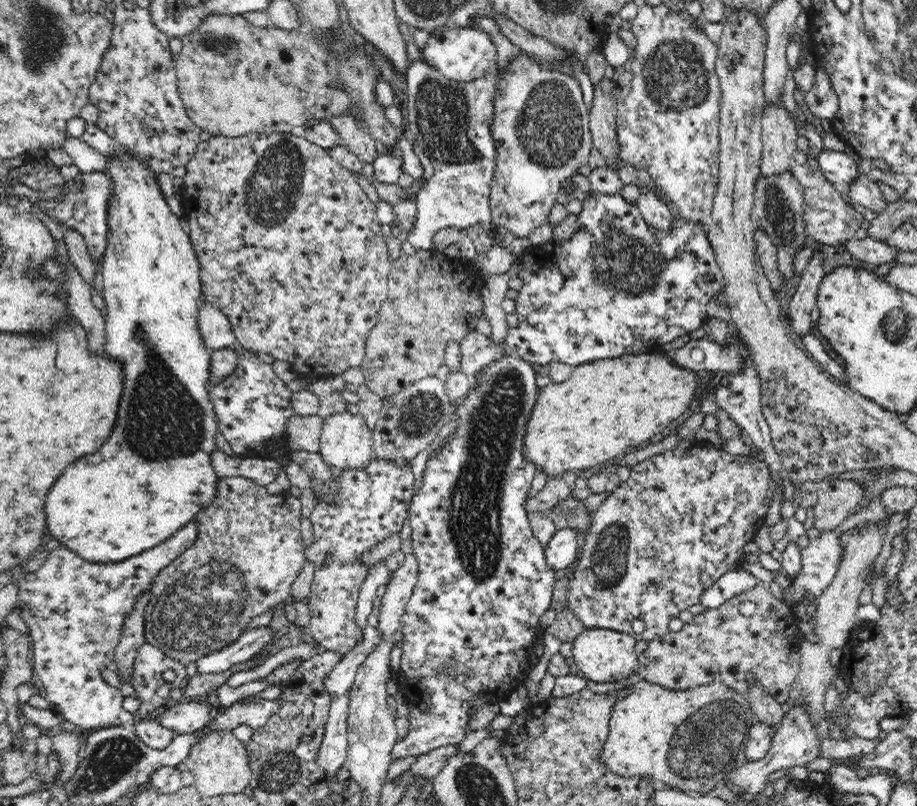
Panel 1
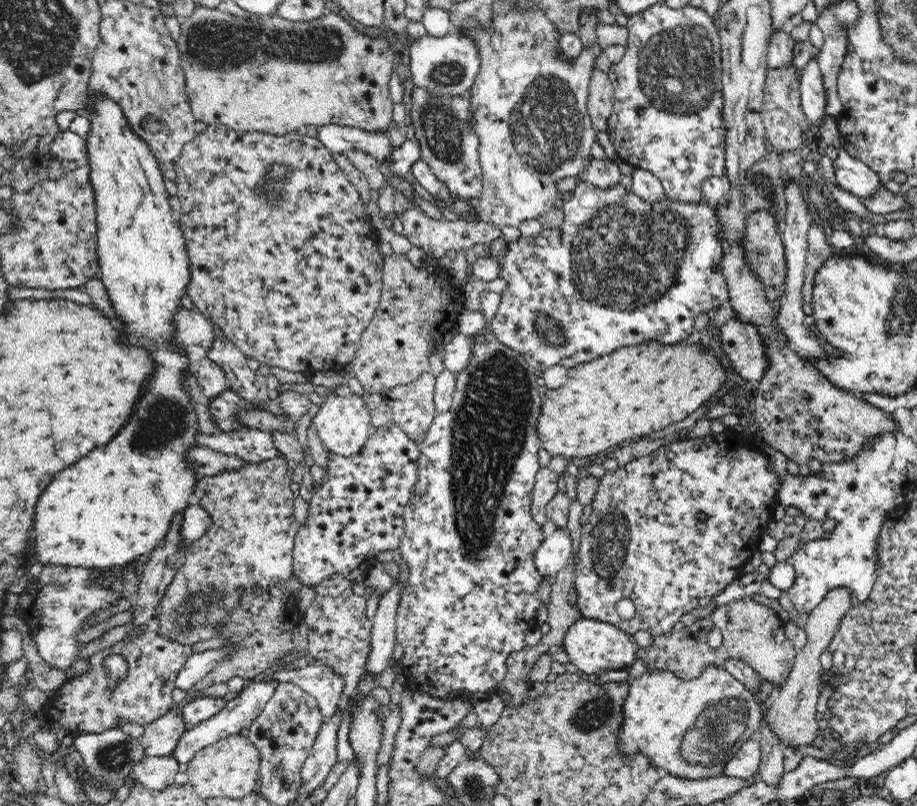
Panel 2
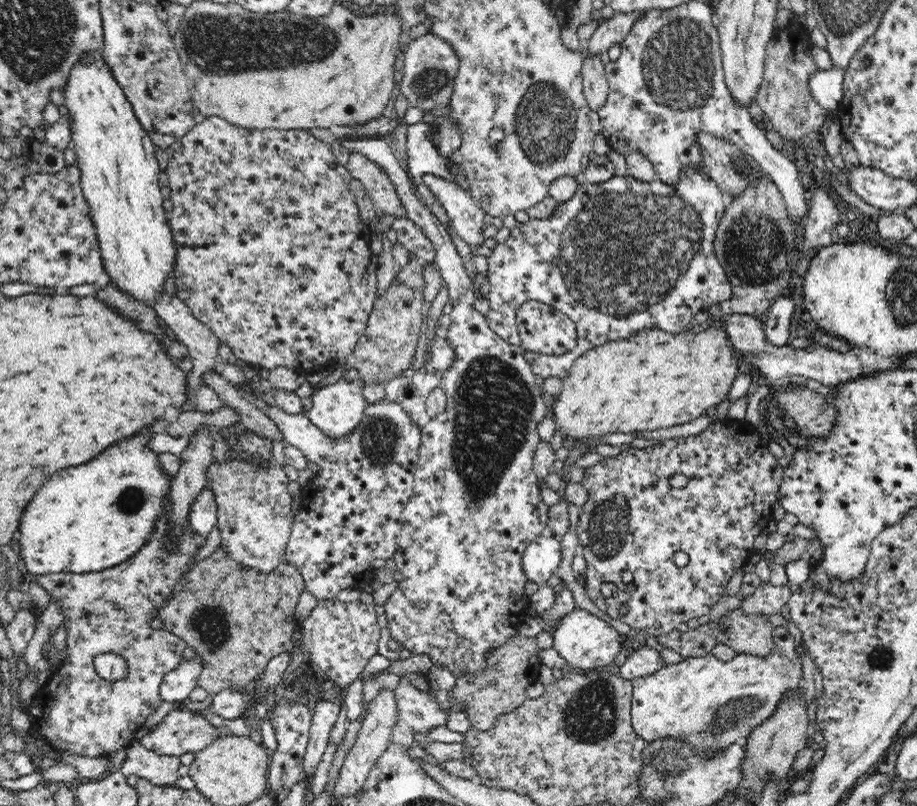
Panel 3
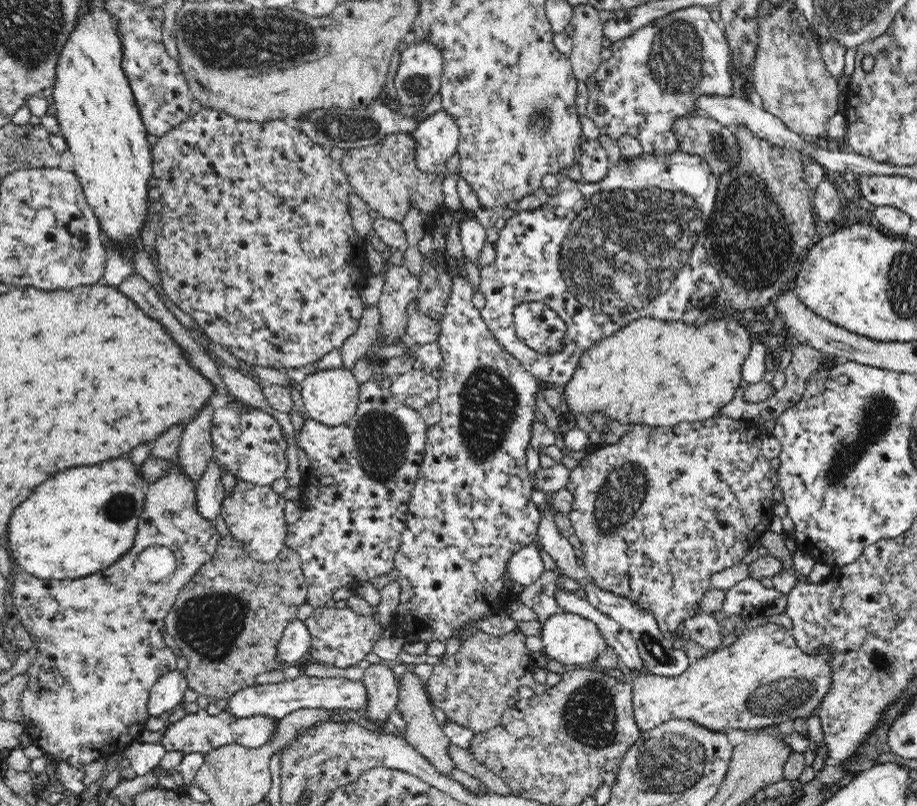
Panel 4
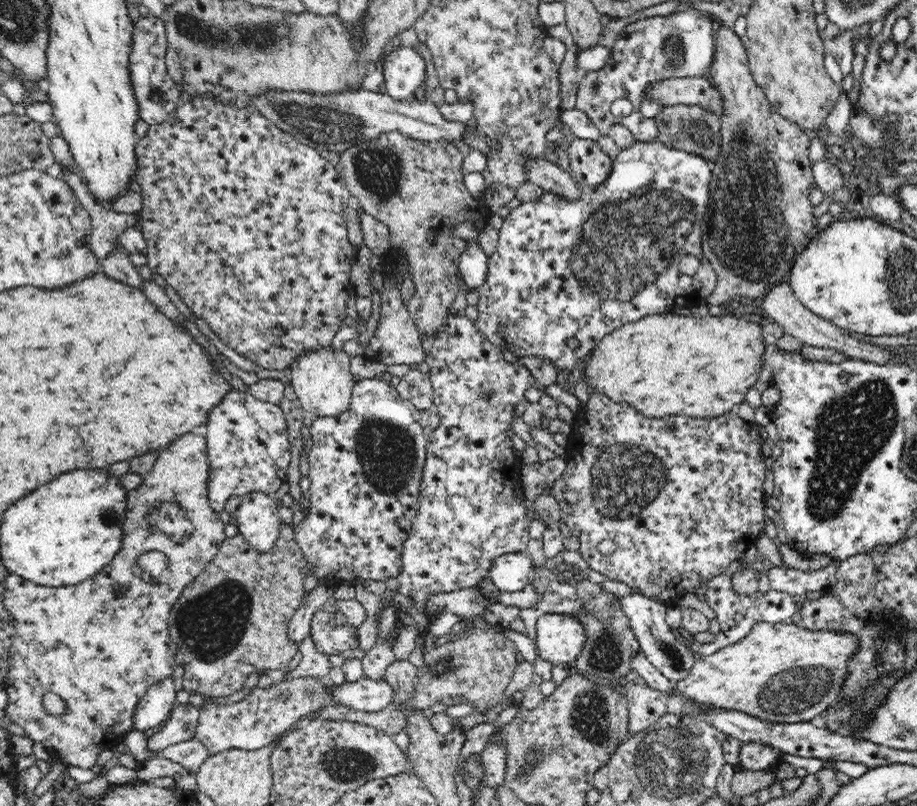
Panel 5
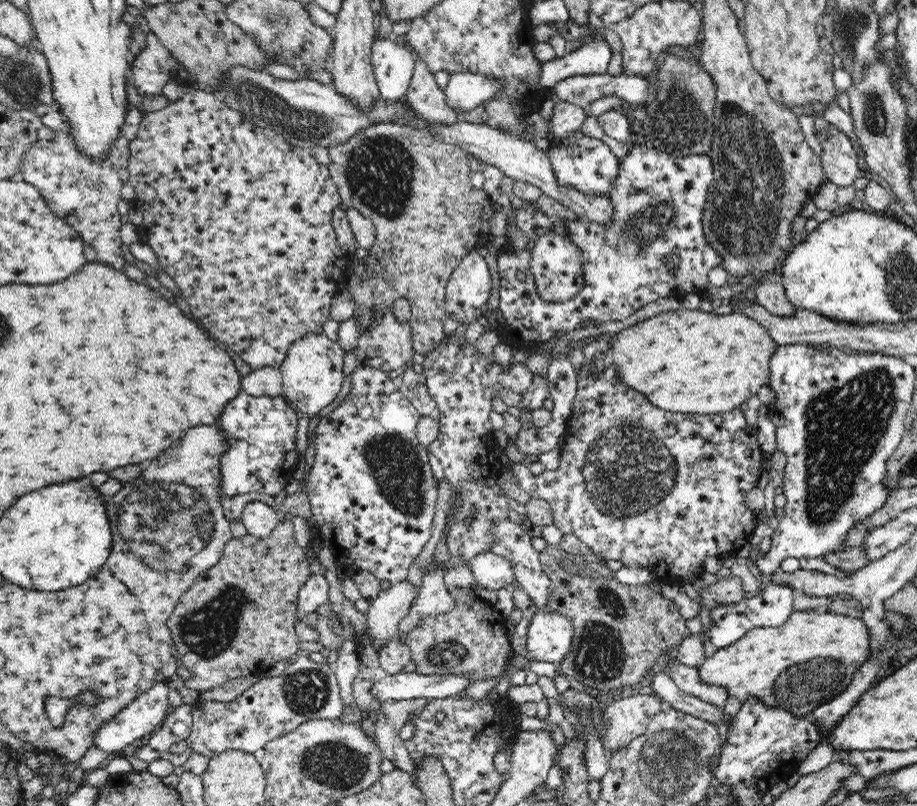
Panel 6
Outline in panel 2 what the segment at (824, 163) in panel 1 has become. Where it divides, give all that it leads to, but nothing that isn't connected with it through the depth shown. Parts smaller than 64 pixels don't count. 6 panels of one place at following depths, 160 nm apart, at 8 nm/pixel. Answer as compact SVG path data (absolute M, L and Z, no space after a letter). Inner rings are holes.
M839 149L838 158L832 161L836 184L842 190L858 197L872 196L872 192L881 186L876 172L859 159L852 158L845 149Z

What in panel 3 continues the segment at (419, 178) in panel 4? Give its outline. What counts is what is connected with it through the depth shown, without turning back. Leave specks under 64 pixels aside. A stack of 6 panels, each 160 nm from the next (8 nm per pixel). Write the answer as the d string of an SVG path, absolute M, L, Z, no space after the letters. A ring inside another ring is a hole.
M350 153L346 167L353 178L362 182L378 214L406 216L396 189L384 174L384 171L374 162L371 162L362 154Z

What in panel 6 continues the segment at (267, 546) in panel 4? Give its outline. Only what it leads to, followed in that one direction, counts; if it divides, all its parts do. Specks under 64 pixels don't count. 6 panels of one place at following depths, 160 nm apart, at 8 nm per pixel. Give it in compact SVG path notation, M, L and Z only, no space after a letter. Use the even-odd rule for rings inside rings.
M250 501L246 504L240 519L248 534L260 540L268 539L279 521L276 511L262 501Z

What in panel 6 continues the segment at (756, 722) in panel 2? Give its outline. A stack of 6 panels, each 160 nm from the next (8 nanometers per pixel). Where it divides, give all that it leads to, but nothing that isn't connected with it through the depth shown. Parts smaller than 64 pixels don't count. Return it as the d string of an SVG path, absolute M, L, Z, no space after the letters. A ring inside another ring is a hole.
M793 612L786 622L776 627L755 627L734 644L720 648L697 666L698 677L706 685L726 689L728 696L746 704L750 697L772 710L780 708L796 718L804 718L836 698L850 684L854 674L870 654L869 631L864 621L833 612ZM648 690L613 700L604 710L609 725L602 740L603 746L618 750L630 740L642 736L651 718L661 712L661 702L656 694Z

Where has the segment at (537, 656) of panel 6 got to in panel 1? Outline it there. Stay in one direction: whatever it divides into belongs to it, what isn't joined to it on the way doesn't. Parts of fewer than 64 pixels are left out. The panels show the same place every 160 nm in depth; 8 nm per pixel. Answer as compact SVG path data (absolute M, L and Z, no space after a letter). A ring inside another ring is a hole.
M585 629L573 642L573 657L586 680L616 683L632 676L639 669L639 656L635 651L636 642L633 636L614 630Z

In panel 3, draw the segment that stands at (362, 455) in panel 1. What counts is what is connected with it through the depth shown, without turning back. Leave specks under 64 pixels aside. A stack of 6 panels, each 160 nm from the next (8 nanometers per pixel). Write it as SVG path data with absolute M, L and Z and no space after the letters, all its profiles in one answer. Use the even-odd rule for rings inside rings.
M340 379L334 384L314 391L312 395L312 408L307 413L307 417L314 426L318 427L330 439L341 439L351 435L357 430L367 405L362 395L362 387L362 381L358 381L358 379L354 379L352 382Z

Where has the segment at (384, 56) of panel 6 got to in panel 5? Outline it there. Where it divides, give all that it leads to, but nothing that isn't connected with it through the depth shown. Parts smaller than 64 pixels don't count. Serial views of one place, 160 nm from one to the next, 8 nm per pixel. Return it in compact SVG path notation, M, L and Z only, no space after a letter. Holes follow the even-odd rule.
M399 47L382 62L383 82L388 95L398 102L411 100L424 86L426 63L414 47Z

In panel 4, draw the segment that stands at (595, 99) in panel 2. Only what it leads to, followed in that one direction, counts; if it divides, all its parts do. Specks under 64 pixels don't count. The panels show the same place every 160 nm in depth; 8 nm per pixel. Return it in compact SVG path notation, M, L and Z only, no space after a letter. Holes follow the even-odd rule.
M592 5L573 6L571 18L574 27L571 39L573 47L568 55L577 80L588 84L588 79L598 70L601 57L603 23L598 15L599 10Z

